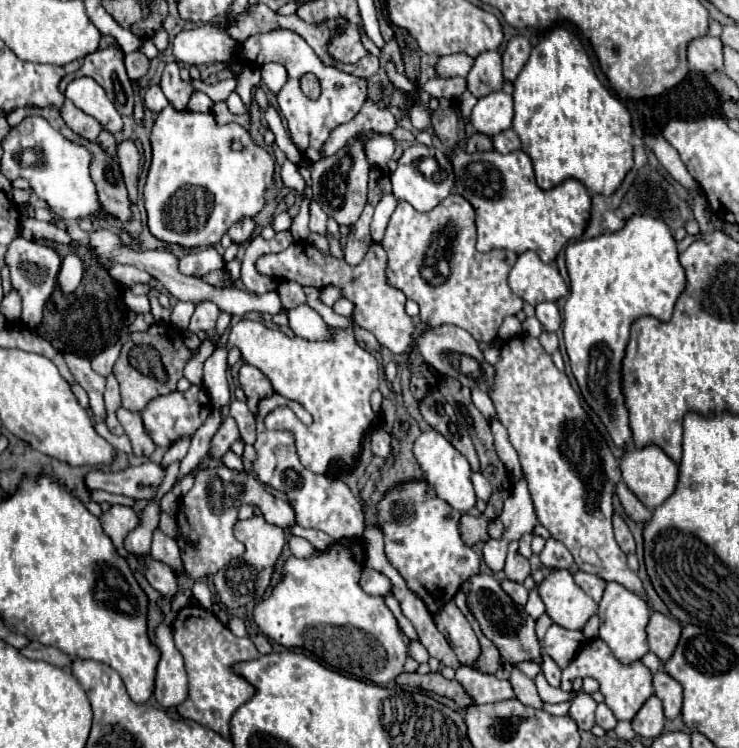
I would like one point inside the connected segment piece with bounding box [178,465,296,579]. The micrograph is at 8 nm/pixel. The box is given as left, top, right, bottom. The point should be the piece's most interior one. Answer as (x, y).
(211, 506)

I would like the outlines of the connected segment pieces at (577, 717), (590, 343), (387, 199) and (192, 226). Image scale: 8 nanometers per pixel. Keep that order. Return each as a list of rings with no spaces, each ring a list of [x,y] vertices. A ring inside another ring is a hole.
[[[578,693],[572,699],[570,705],[570,717],[578,725],[580,731],[590,731],[594,725],[594,711],[596,711],[596,701],[592,701],[590,695]]]
[[[634,215],[626,221],[624,229],[616,233],[606,233],[600,237],[570,243],[566,247],[566,267],[570,275],[570,297],[564,305],[564,343],[570,357],[572,375],[578,381],[584,401],[606,425],[614,445],[626,451],[632,441],[632,433],[630,433],[626,399],[622,393],[622,359],[626,355],[630,327],[634,325],[634,321],[652,315],[662,323],[666,323],[672,317],[674,303],[686,283],[684,269],[678,261],[676,241],[664,221]]]
[[[384,195],[384,197],[380,199],[380,203],[376,205],[374,219],[372,219],[372,239],[374,239],[376,243],[382,241],[384,231],[386,231],[386,225],[388,225],[388,221],[390,221],[394,209],[396,209],[396,203],[398,203],[398,201],[396,201],[392,195]]]
[[[168,105],[156,115],[150,141],[152,165],[144,199],[148,227],[164,243],[178,243],[182,247],[214,245],[232,223],[254,217],[264,209],[266,189],[274,187],[274,157],[238,123],[220,125],[212,111],[194,113]],[[234,139],[244,145],[242,151],[230,149]]]

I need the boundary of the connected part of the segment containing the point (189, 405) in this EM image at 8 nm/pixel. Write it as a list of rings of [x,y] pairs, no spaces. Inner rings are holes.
[[[192,385],[188,391],[174,391],[162,397],[156,397],[154,401],[150,401],[146,405],[146,409],[142,411],[142,421],[144,427],[148,431],[148,435],[152,437],[152,441],[158,447],[170,447],[172,443],[176,443],[182,437],[192,437],[196,433],[196,429],[206,421],[206,417],[210,415],[210,399],[204,391],[202,385]]]

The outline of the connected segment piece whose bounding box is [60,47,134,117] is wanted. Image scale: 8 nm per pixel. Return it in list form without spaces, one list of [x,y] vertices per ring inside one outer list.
[[[108,47],[108,49],[98,49],[96,53],[90,53],[84,61],[82,67],[66,75],[60,83],[62,91],[64,87],[78,77],[92,77],[108,95],[108,99],[114,103],[116,111],[120,115],[132,115],[134,109],[134,95],[132,95],[132,81],[126,75],[124,69],[124,55],[118,47]]]

